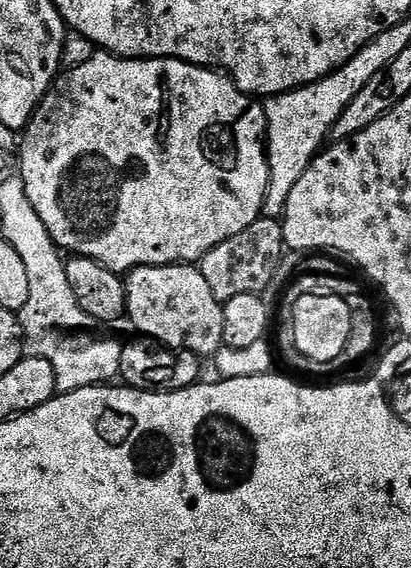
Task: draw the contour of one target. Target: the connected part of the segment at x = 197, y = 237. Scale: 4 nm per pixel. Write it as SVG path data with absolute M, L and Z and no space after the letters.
M96 52L84 64L69 67L65 72L59 73L54 83L50 85L50 91L46 93L42 103L35 108L32 120L26 125L25 130L21 131L22 171L20 171L20 177L26 186L28 200L32 200L32 208L36 208L36 216L40 216L40 220L44 220L44 228L48 228L48 236L53 245L67 255L96 260L104 268L108 268L114 271L115 274L122 276L136 269L137 266L172 266L175 264L201 263L202 258L208 252L212 252L212 248L216 248L216 244L224 244L224 240L236 236L236 232L244 232L244 228L248 228L248 224L252 224L258 218L263 217L262 205L266 199L268 180L270 179L265 140L266 112L263 103L257 97L248 95L238 89L225 73L205 66L193 66L190 62L181 62L179 58L119 58L118 55L109 52Z

